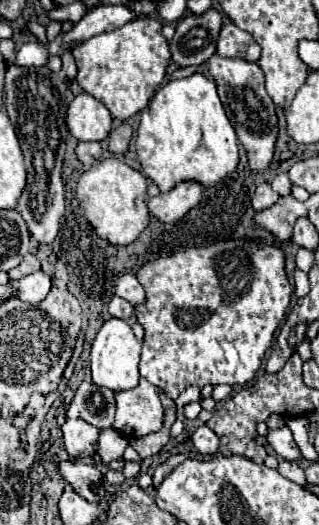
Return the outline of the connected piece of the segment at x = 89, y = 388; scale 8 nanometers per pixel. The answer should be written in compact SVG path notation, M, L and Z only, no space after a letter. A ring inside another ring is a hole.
M84 381L78 387L78 391L66 411L68 417L84 419L98 429L112 427L114 413L116 413L114 391L106 389L106 387L98 387L88 381Z

